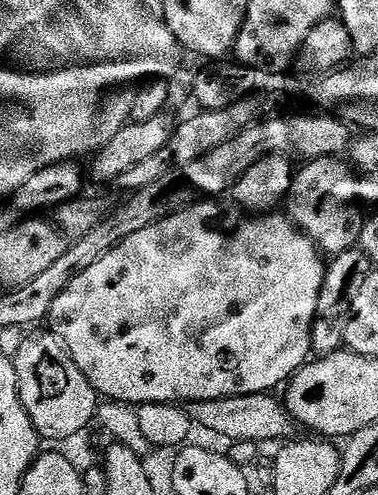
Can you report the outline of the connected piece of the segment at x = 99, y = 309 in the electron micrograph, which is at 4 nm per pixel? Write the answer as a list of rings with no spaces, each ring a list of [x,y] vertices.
[[[213,200],[199,201],[197,205],[189,205],[179,213],[160,219],[144,231],[136,231],[136,235],[128,235],[104,259],[92,263],[88,271],[76,275],[60,295],[56,295],[56,303],[52,303],[52,311],[48,318],[49,328],[62,346],[70,353],[70,358],[80,367],[80,371],[88,379],[99,398],[123,405],[137,407],[148,403],[193,403],[211,401],[236,395],[252,395],[253,393],[270,393],[274,388],[285,386],[290,378],[307,364],[311,356],[310,332],[316,315],[316,303],[320,303],[320,291],[324,287],[324,275],[327,262],[317,245],[290,220],[289,216],[278,215],[242,215],[239,217],[228,211],[228,221],[222,221],[221,208],[216,207]]]

